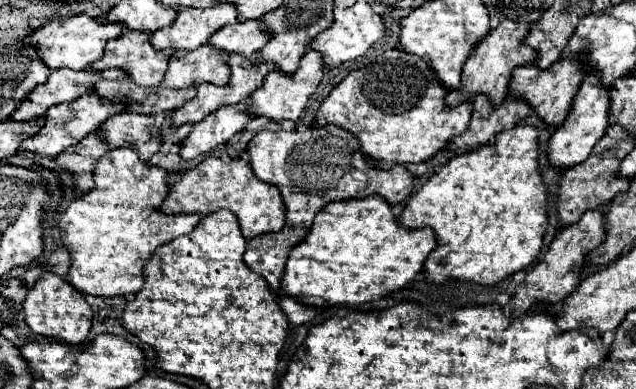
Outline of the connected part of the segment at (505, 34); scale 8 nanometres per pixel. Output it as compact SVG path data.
M501 21L495 31L489 31L489 37L485 37L469 55L465 67L463 67L463 77L461 77L461 89L457 91L457 101L471 101L475 95L487 95L491 105L503 103L507 95L507 85L511 79L511 71L519 65L529 65L535 61L535 51L531 47L523 45L523 37L527 35L529 27L515 23L515 21Z

